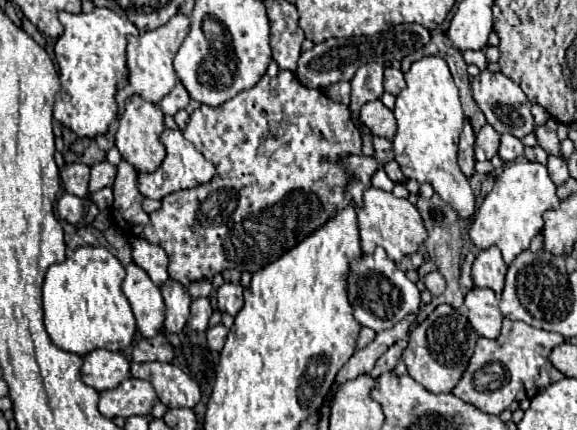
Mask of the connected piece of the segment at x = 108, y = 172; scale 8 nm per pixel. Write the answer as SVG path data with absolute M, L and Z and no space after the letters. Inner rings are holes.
M108 160L92 166L90 172L90 192L96 192L104 186L112 186L116 178L116 166L112 166Z

